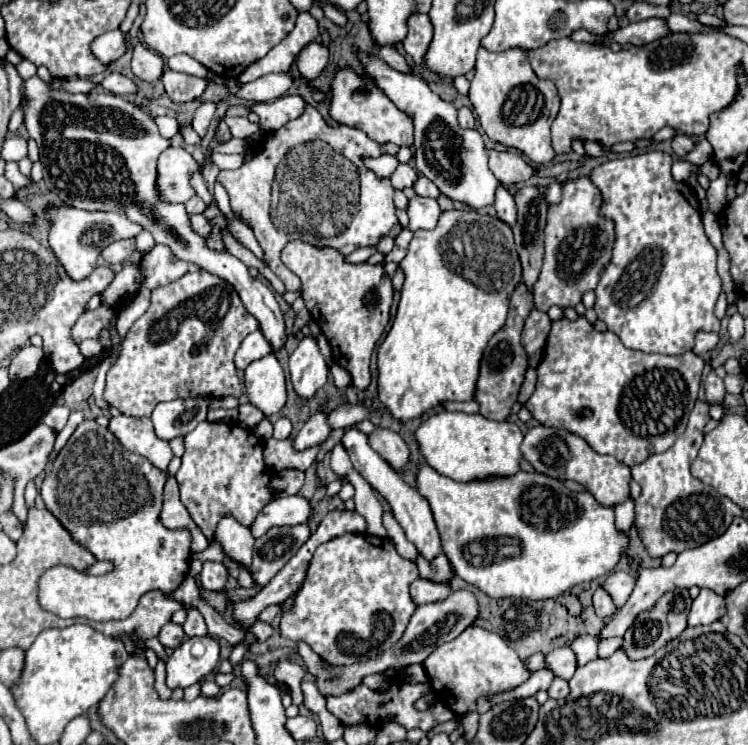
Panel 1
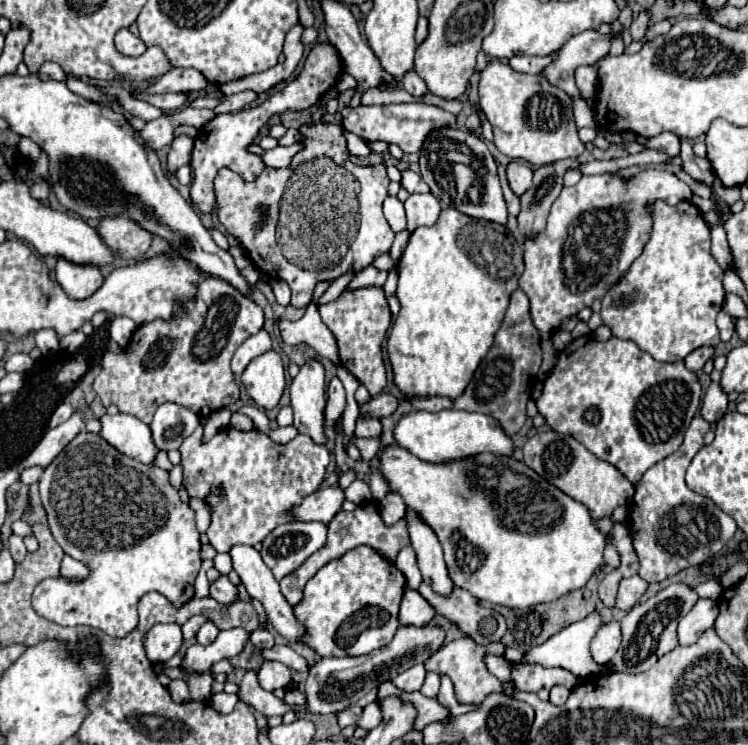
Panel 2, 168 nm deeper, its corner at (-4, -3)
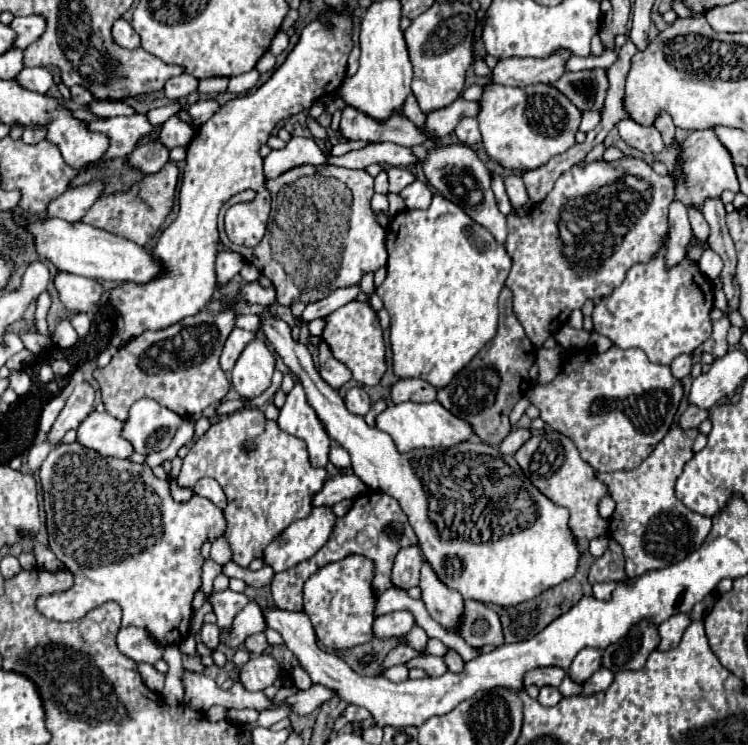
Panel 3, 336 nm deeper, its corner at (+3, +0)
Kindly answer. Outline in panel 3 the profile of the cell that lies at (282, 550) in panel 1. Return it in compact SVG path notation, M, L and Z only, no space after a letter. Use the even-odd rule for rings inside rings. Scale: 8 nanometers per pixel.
M315 507L305 519L291 523L267 549L263 561L273 567L275 573L287 571L297 563L313 557L329 539L335 513L331 507Z

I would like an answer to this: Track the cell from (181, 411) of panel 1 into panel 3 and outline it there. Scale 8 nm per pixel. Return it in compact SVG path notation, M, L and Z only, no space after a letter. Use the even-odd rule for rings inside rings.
M141 399L129 409L129 417L123 421L121 437L125 437L137 453L149 455L153 451L163 451L181 423L181 415L153 399Z

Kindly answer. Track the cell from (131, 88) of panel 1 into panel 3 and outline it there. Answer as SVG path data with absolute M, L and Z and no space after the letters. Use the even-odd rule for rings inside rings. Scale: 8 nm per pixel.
M179 75L179 77L173 77L165 83L165 97L171 99L171 101L177 101L177 99L183 99L191 93L197 91L197 85L199 85L199 79L195 79L193 75Z

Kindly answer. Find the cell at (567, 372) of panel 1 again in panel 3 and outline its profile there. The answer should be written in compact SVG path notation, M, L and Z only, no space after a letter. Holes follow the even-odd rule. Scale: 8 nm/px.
M613 345L607 353L569 351L563 371L551 383L531 387L527 397L539 407L541 419L567 435L593 469L627 471L641 465L667 435L683 387L667 365L651 363L641 349L623 351Z

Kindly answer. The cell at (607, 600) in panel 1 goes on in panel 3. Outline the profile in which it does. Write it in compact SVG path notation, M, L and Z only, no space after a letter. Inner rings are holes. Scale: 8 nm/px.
M611 539L607 551L593 561L589 569L589 583L603 583L603 581L625 581L625 559L621 547Z

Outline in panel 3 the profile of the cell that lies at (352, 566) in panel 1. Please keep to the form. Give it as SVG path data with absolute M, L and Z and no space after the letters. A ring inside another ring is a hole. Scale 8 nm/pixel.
M349 555L337 563L329 563L309 577L305 583L305 613L311 619L317 639L327 649L349 649L373 639L373 609L375 609L375 593L371 589L371 581L375 577L375 565L371 559L361 555Z

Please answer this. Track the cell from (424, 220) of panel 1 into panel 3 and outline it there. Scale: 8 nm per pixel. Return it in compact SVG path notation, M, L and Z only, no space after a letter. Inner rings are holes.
M415 179L411 185L407 185L401 193L399 193L407 205L407 209L427 209L431 203L431 189L427 183Z

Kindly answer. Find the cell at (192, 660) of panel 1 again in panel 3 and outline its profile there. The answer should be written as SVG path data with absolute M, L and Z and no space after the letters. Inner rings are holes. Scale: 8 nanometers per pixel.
M249 601L245 605L245 609L241 609L233 621L233 631L231 633L221 633L221 641L229 647L239 647L243 645L243 641L249 637L249 635L255 635L255 633L261 633L267 629L267 623L265 623L265 615L259 607L257 601Z

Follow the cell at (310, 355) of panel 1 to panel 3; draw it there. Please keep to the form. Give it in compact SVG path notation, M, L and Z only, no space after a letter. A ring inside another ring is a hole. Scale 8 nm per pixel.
M299 381L287 395L287 401L281 407L277 423L281 425L283 431L301 437L307 443L309 461L313 467L325 467L329 463L329 445L331 445L329 435L325 433L315 411L307 405L305 391Z

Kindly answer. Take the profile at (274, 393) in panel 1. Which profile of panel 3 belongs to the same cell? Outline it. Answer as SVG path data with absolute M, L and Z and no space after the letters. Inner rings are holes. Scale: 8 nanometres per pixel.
M253 339L243 349L241 357L237 359L231 371L233 387L245 399L259 397L271 385L273 371L275 371L273 353L261 339Z

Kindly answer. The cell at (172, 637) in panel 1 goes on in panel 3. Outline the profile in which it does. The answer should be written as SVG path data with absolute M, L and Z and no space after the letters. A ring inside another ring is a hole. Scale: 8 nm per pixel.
M119 627L117 631L117 649L133 659L133 661L143 661L143 663L155 663L163 659L165 647L157 645L149 633L141 627Z

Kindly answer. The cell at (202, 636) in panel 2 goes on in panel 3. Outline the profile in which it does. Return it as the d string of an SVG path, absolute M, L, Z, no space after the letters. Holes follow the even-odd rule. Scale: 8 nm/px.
M203 625L201 637L203 637L203 643L207 647L211 647L211 649L217 649L217 645L221 643L219 641L219 627L217 625Z

